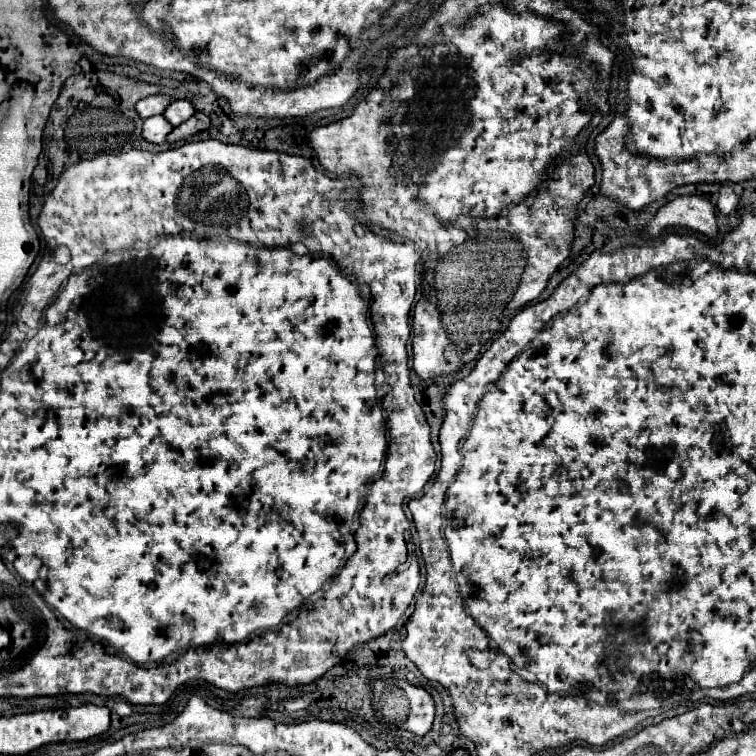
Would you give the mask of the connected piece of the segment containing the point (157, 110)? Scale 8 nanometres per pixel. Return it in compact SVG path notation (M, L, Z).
M157 94L157 96L147 96L143 100L137 102L137 112L141 118L149 118L149 116L155 116L155 114L163 114L165 108L171 104L171 96L165 96L165 94Z

